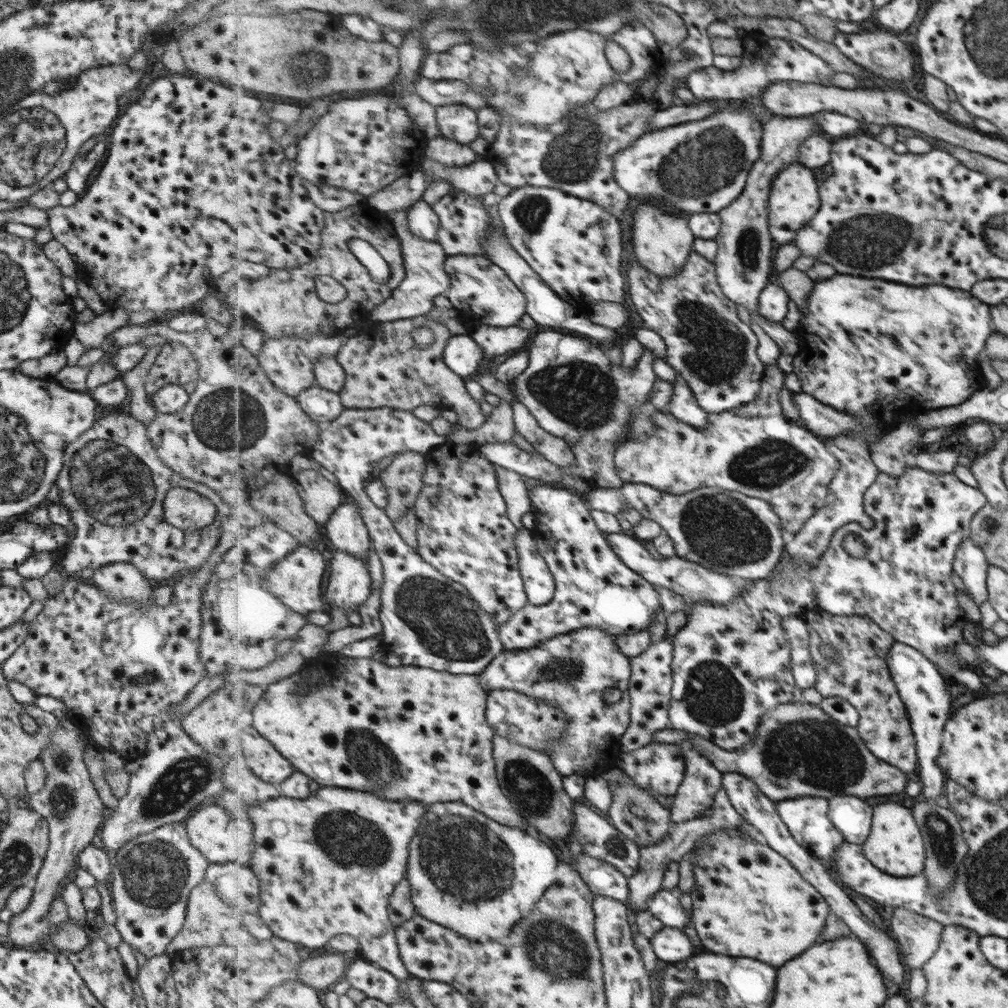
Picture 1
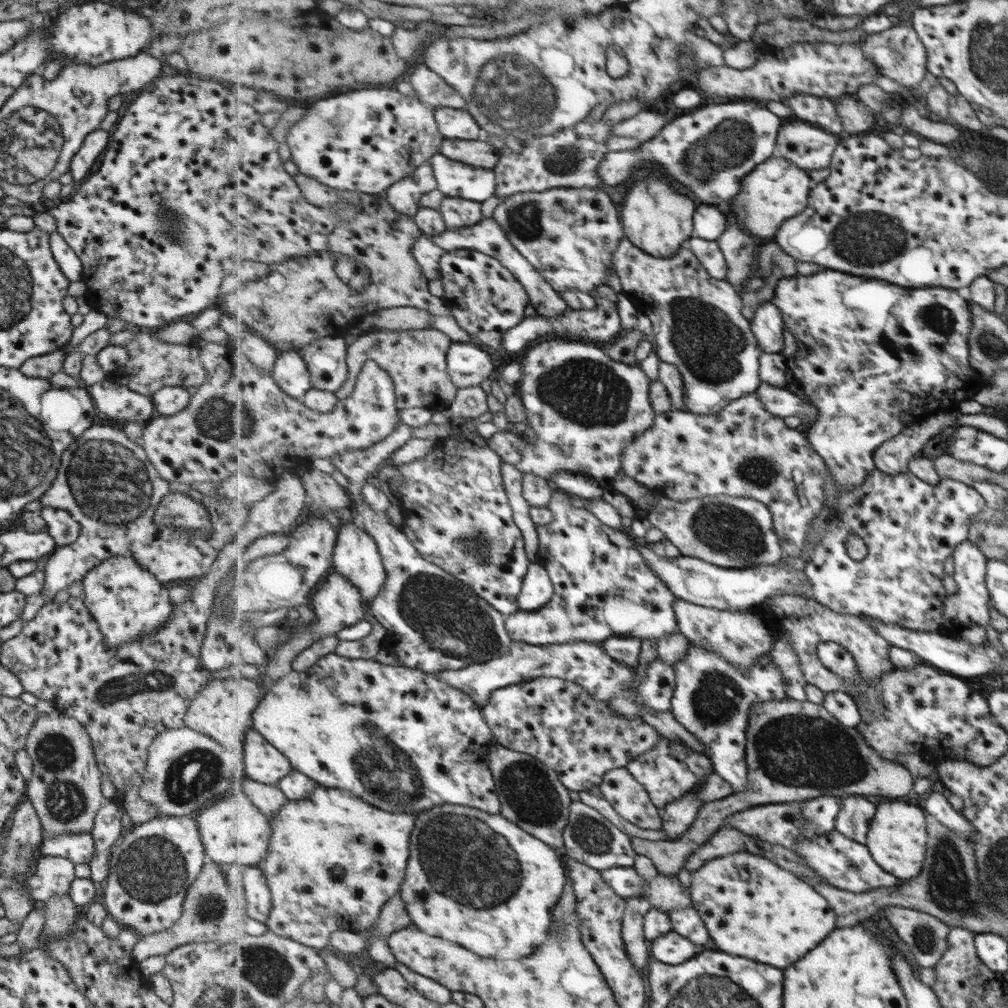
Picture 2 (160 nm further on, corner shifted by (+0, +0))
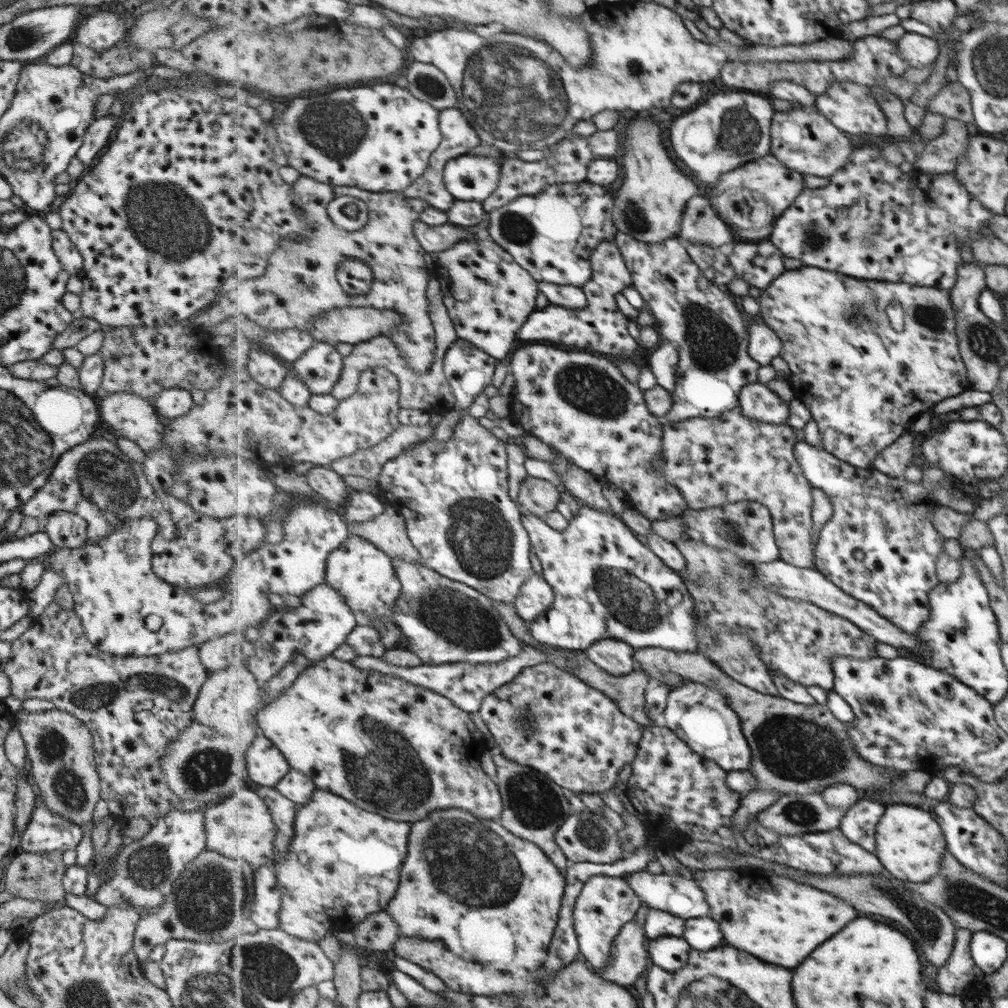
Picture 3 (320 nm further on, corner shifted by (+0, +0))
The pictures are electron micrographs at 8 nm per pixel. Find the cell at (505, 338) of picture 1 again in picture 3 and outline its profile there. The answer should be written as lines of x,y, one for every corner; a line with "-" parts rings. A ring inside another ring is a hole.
615,240
605,241
597,246
592,254
593,276
583,290
588,298
586,308
565,309
558,305
547,304
543,309
536,309
529,316
519,333
519,342
549,340
569,348
594,352
607,356
615,361
639,360
643,352
639,350
639,341
629,334
629,318
617,306
617,294
623,294
626,288
633,286
632,272
625,262
624,255

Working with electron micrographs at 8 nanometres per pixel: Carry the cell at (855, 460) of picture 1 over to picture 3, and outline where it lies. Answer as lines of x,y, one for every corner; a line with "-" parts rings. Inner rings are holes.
805,266
803,268
792,270
792,271
785,271
779,278
776,278
772,282
772,286
766,289
762,289
759,292
757,292
757,299
760,303
761,310
757,312
757,316
755,318
749,317
746,313
745,316
749,322
752,320
755,321
765,321
765,325
769,325
779,337
781,337
781,340
783,340
783,352
781,355
781,359
785,360
785,363
789,364
791,374
790,374
790,386
793,390
793,393
795,393
796,399
801,401
808,410
811,412
811,416
816,421
816,424
818,426
819,435
821,436
821,444
824,448
824,450
827,450
827,452
831,452
833,456
837,456
839,460
843,460
844,462
847,462
847,464
851,464
851,466
855,466
856,468
866,468
866,467
873,467
873,464
876,462
876,457
880,455
882,451
885,451
885,448
891,447
892,444
897,440
897,436
901,436
903,434
903,428
907,428
907,422
909,420
913,420
919,412
925,412
930,411
933,406
935,406
938,402
941,402
942,400
945,400
946,398
953,398
959,394
961,394
963,391
967,391
971,389
971,382
967,379
965,366
963,365
962,359
959,355
959,345
957,345
957,337
955,337
955,321
953,321
953,318
955,318
955,309
952,308
949,302
949,298
947,298
947,294
945,292
941,292
941,290
935,290
935,287
928,287
925,285
912,285
912,284
901,284
901,282
879,282
879,280
857,280
857,278
853,278
853,276
847,277
847,288
845,288
845,273
839,274
839,272
833,272
829,269
824,268
817,268
817,267
807,267
-
889,306
899,306
901,310
903,311
903,330
901,332
897,332
897,328
893,328
893,320
889,320
889,312
887,312
887,308

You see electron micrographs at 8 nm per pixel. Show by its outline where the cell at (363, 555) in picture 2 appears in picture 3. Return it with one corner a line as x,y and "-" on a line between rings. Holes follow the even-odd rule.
351,534
343,546
329,555
326,583
331,584
349,602
349,607
356,613
360,624
370,625
369,616
395,624
394,616
397,614
402,582
393,558
377,548
373,541

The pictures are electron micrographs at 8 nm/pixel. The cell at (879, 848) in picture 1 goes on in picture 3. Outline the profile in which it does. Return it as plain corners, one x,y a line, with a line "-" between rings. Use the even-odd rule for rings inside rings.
895,804
886,808
885,816
877,826
877,850
883,860
883,866
897,876
897,880
909,880
913,883
925,883
940,872
944,851
947,849
944,834
941,833
939,822
931,818
926,810
918,807

